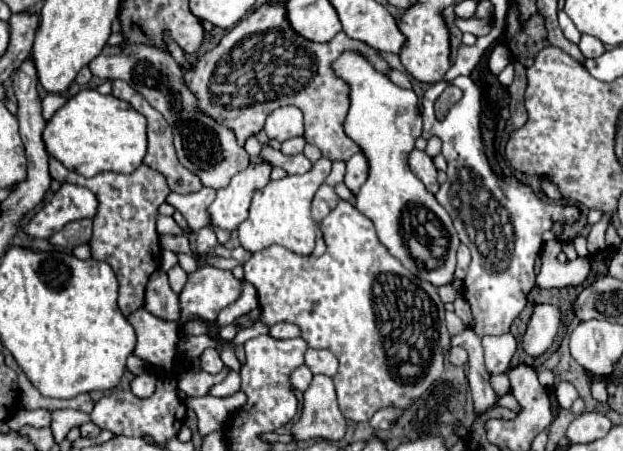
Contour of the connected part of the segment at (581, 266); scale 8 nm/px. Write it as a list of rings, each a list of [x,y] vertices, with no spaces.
[[[557,240],[545,242],[541,252],[541,272],[535,278],[535,286],[539,288],[565,288],[565,286],[577,286],[585,282],[589,274],[589,258],[577,258],[573,262],[561,264],[557,260],[557,254],[561,252],[561,244]]]

